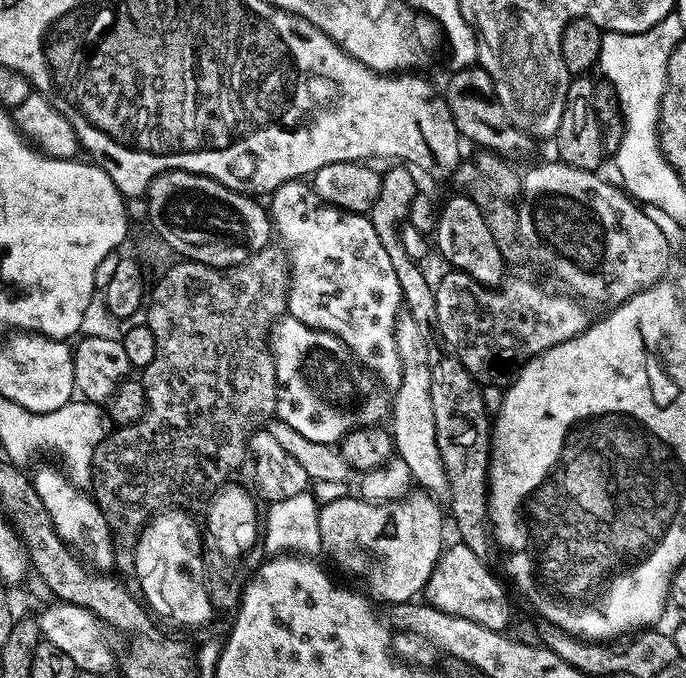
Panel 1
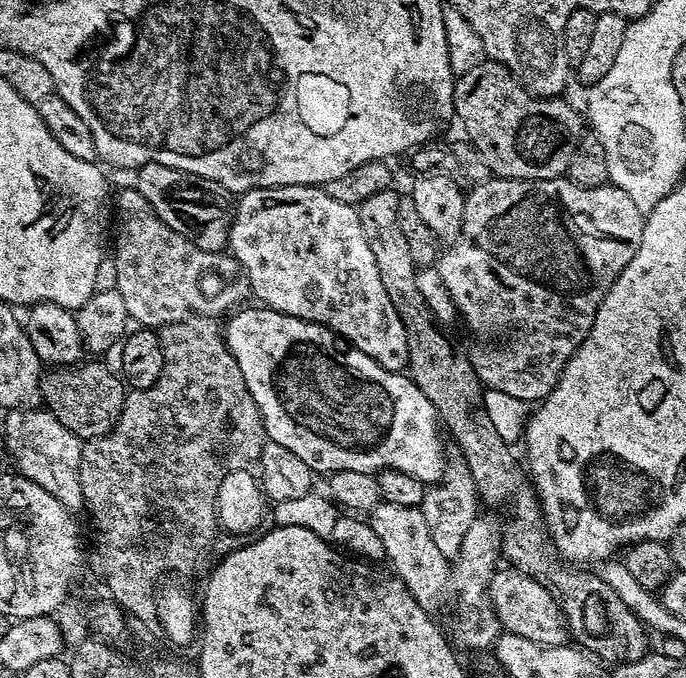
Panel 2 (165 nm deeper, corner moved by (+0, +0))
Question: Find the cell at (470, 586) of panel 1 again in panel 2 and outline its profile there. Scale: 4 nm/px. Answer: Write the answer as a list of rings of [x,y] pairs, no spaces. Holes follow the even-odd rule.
[[[501,567],[488,584],[487,597],[504,632],[518,634],[518,638],[527,638],[529,642],[538,642],[542,646],[569,643],[568,626],[564,622],[561,605],[534,578],[526,578],[526,574],[510,567]]]

